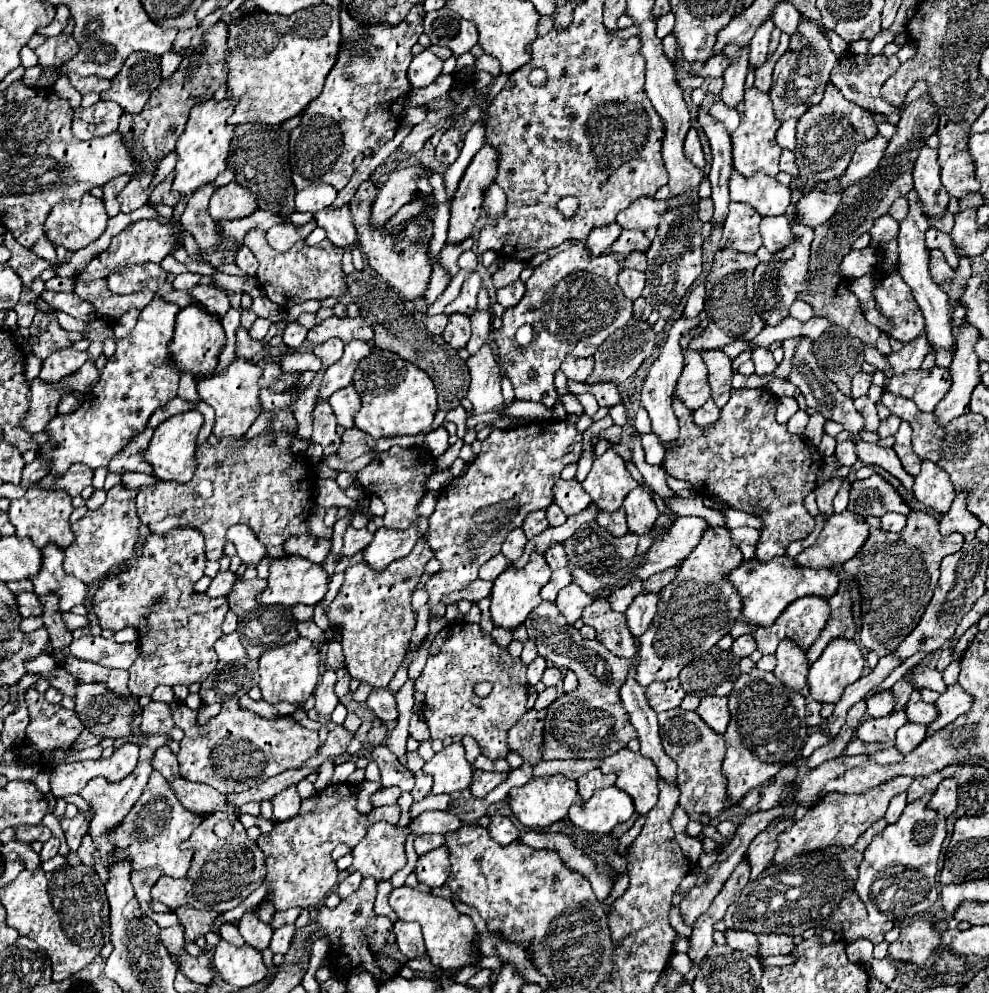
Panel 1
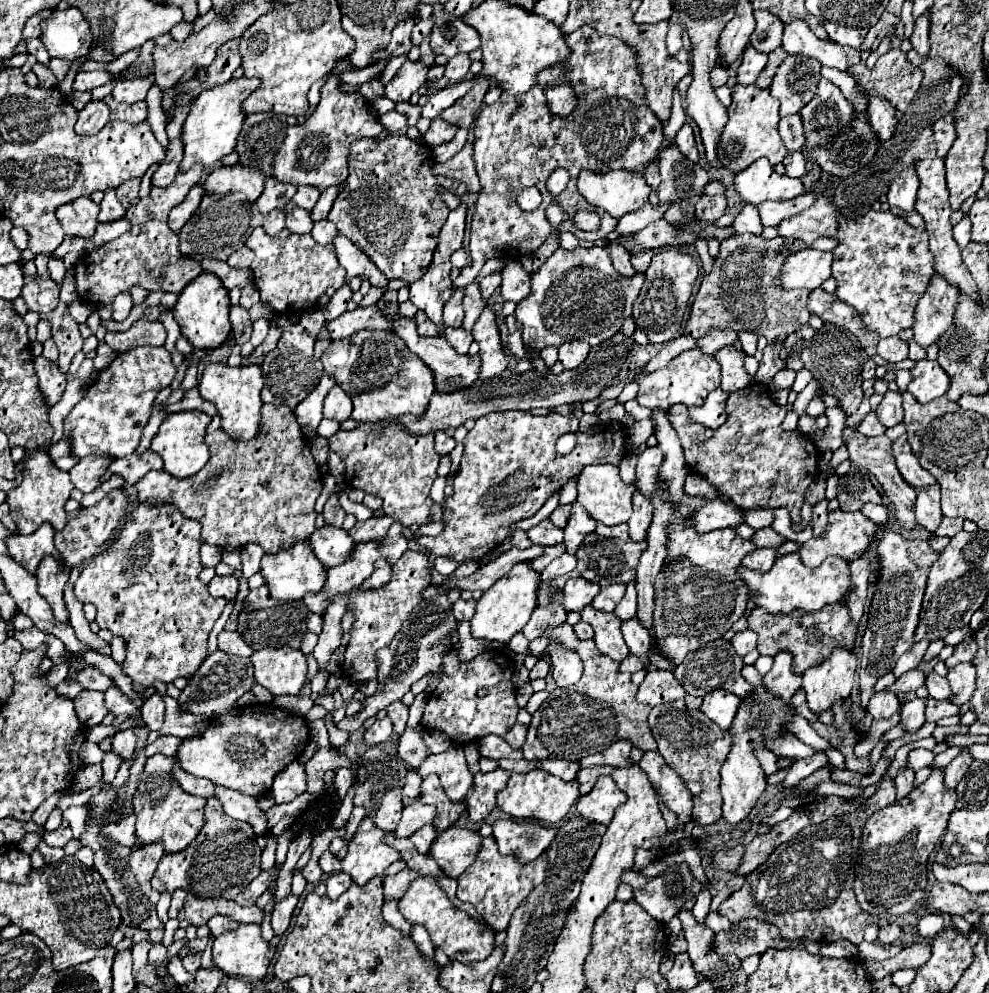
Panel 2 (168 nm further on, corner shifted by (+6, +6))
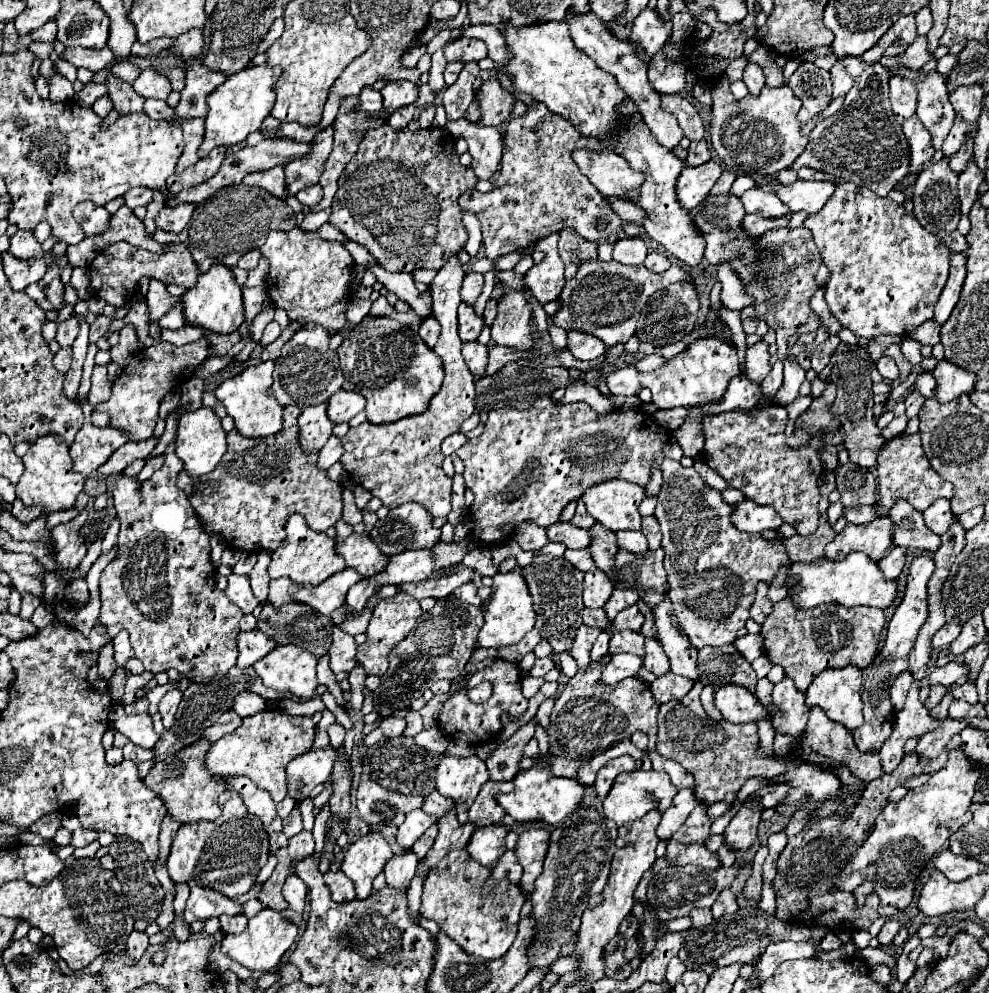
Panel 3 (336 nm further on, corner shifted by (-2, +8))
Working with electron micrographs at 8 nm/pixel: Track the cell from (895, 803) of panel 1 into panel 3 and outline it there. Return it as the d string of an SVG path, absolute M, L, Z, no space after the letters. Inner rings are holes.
M945 718L941 722L941 726L933 732L927 732L925 736L921 736L919 744L917 744L917 754L923 758L923 760L931 760L935 756L939 756L939 752L947 746L947 742L959 734L969 722L967 720L955 720L955 718Z

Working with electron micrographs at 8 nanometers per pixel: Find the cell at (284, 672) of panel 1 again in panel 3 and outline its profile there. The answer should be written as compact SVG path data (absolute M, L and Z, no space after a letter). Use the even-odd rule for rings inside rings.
M277 646L263 660L259 660L253 670L263 678L263 684L281 692L293 692L303 700L309 700L317 690L315 676L317 658L295 646Z

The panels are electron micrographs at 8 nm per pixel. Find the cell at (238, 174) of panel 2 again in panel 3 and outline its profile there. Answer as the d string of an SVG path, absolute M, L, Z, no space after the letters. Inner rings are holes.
M283 166L271 168L271 170L267 170L267 172L251 174L251 176L247 176L247 178L243 180L243 184L247 184L247 186L259 186L259 188L271 192L271 194L277 196L277 198L287 196L287 184L285 184Z

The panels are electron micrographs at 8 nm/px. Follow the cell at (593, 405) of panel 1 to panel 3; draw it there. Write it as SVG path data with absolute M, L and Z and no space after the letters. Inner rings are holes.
M703 338L689 344L681 354L673 360L665 362L655 372L637 372L633 366L621 368L607 376L607 386L615 396L633 396L639 386L645 386L653 392L653 404L661 410L677 408L677 406L693 406L709 400L721 400L731 378L739 374L737 350L729 342L721 342L717 338Z

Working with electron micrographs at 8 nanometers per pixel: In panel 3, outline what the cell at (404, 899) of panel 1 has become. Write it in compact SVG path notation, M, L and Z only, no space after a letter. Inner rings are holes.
M467 850L449 852L425 880L421 914L435 920L467 954L495 960L501 958L515 940L525 898L519 892L519 884L509 880L487 884L489 876L491 868L475 862Z

